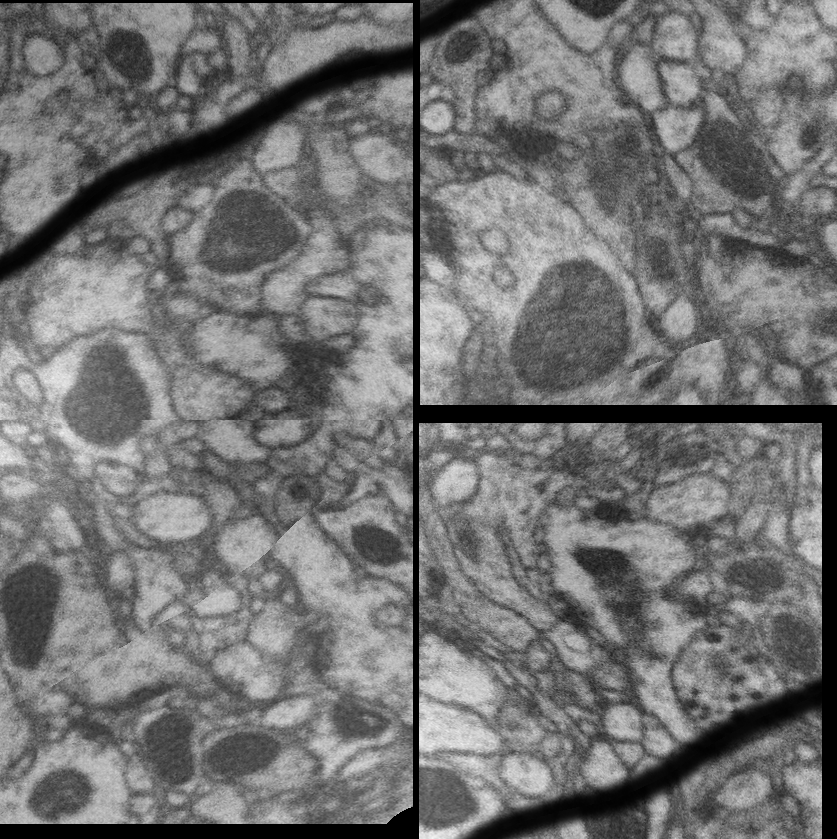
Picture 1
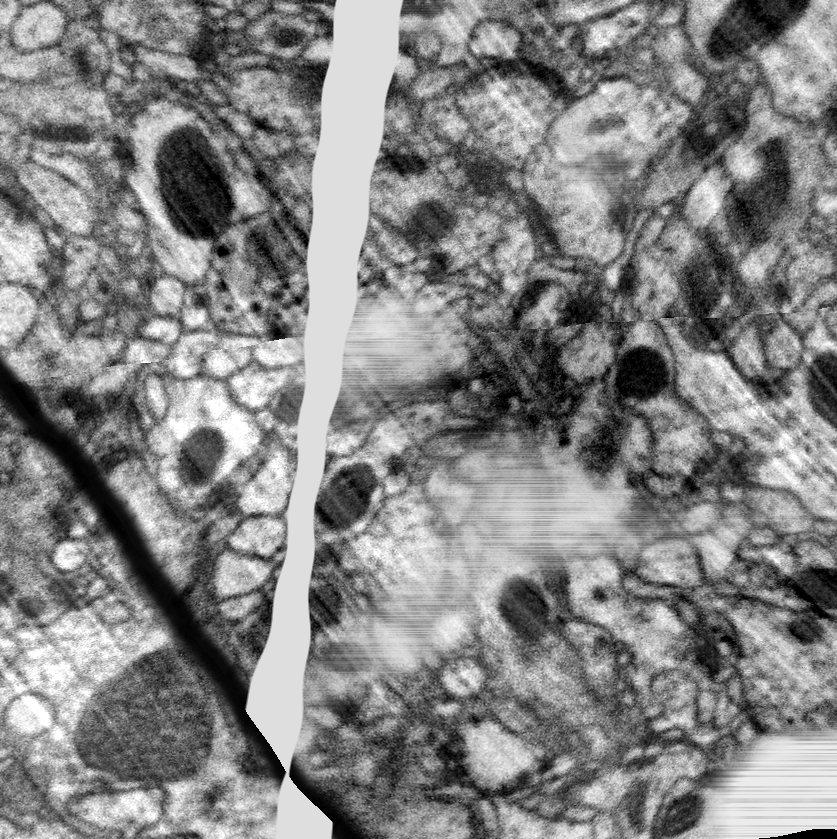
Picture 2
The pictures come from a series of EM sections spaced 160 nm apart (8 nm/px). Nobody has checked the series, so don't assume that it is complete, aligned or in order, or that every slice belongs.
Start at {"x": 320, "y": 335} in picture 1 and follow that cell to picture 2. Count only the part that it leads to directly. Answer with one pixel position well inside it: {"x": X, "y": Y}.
{"x": 784, "y": 347}

